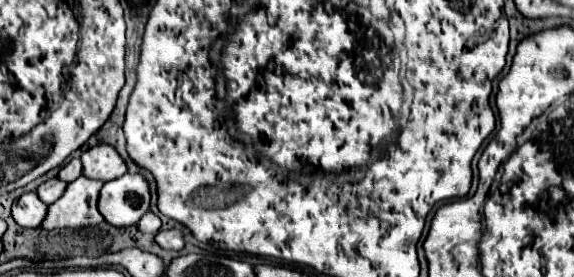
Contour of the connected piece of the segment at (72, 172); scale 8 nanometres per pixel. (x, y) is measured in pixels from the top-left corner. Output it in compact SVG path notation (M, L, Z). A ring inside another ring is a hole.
M71 159L61 171L59 171L59 179L63 179L63 181L67 181L67 183L71 183L71 181L75 181L77 177L81 177L83 175L83 169L81 169L81 159Z

